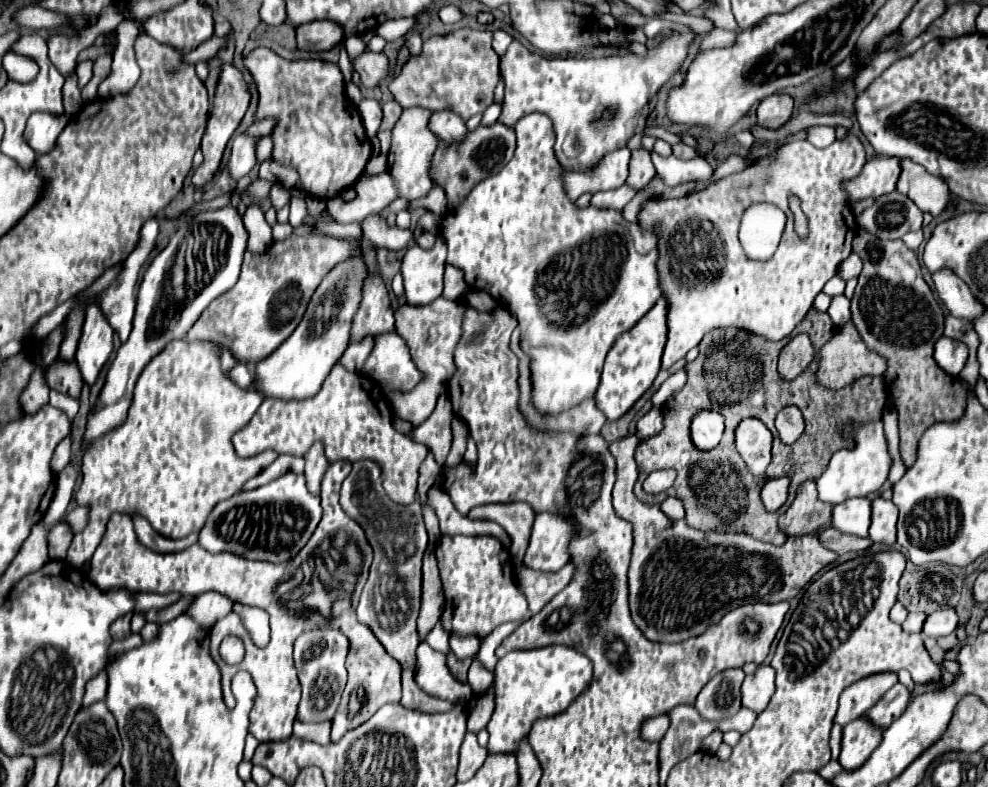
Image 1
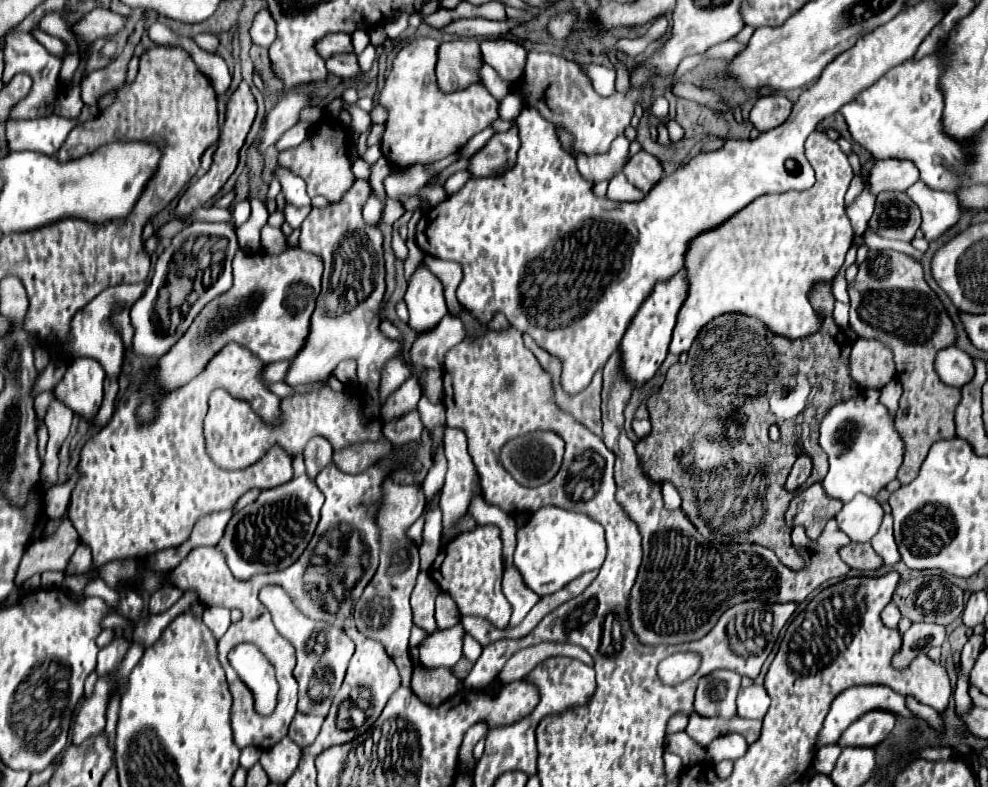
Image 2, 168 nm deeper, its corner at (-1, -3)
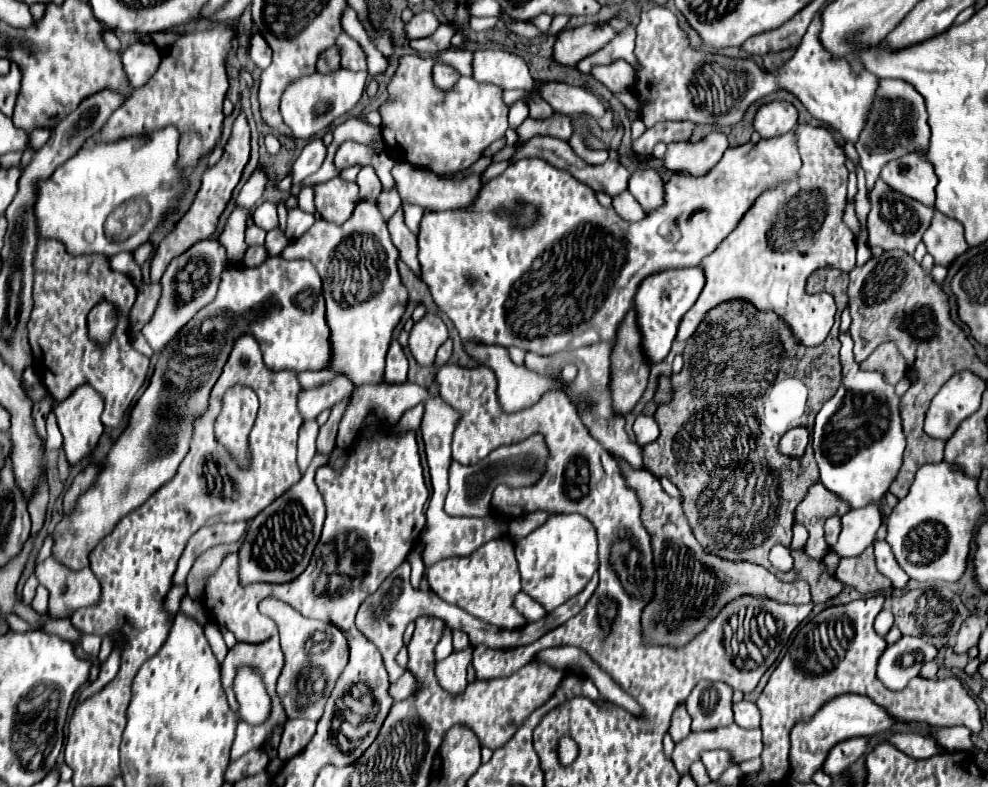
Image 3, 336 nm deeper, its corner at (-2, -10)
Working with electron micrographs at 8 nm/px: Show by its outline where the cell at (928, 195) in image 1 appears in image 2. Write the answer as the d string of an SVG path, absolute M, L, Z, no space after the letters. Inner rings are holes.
M919 180L905 194L921 210L923 216L921 230L927 242L939 240L949 228L953 228L959 222L961 210L957 204L957 196L953 192L939 192L939 190L935 192Z

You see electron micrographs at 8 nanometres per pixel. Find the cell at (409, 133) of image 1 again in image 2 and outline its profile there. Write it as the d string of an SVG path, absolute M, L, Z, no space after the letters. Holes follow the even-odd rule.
M417 38L405 44L393 60L393 68L385 78L383 90L377 94L379 104L387 110L381 152L389 164L413 166L435 162L439 158L455 154L471 136L485 130L499 118L497 100L503 100L515 90L515 84L505 82L487 64L483 64L481 76L485 78L485 84L477 82L473 86L467 86L465 90L457 90L451 94L441 92L435 82L435 62L439 46L441 42L431 38ZM485 86L493 88L493 96L497 96L497 100L487 92Z

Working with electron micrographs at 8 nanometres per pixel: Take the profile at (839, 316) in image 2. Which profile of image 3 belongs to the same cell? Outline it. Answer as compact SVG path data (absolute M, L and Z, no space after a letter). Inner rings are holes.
M848 331L840 333L840 343L844 381L838 393L816 415L812 447L822 485L856 509L884 497L900 471L906 441L898 413L900 397L894 393L894 385L886 383L880 373L860 371L854 361L854 341Z

